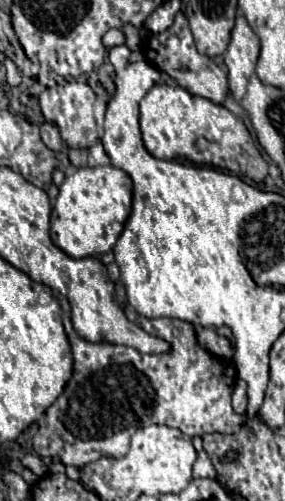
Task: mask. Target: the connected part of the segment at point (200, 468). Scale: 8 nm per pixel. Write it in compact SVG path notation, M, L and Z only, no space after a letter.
M198 453L198 459L194 463L194 479L200 479L200 477L210 477L210 479L216 477L216 471L212 469L212 463L208 461L206 453Z

